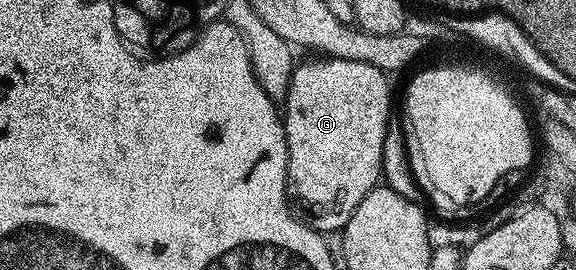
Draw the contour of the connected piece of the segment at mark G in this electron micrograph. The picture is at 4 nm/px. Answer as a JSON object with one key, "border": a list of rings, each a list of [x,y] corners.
{"border":[[[328,56],[314,58],[317,58],[314,62],[298,61],[294,65],[283,99],[283,121],[289,153],[287,194],[299,211],[301,221],[326,235],[344,230],[355,208],[359,208],[361,201],[382,181],[383,140],[391,117],[390,79],[379,68],[371,68],[371,64]]]}

